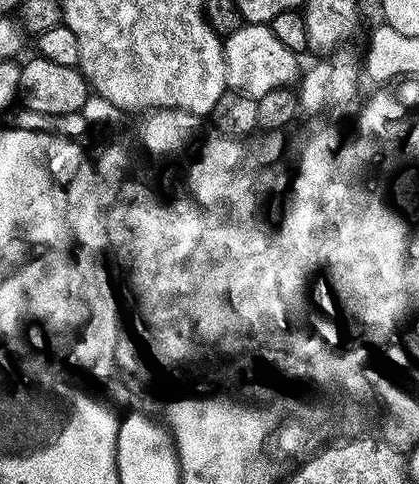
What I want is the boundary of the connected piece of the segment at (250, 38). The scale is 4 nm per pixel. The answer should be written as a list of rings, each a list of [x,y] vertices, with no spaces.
[[[246,23],[240,29],[236,29],[236,33],[225,36],[224,46],[226,85],[231,91],[250,95],[257,100],[264,97],[264,93],[272,93],[272,89],[291,86],[299,78],[299,56],[292,49],[288,49],[288,45],[281,43],[267,24]]]

